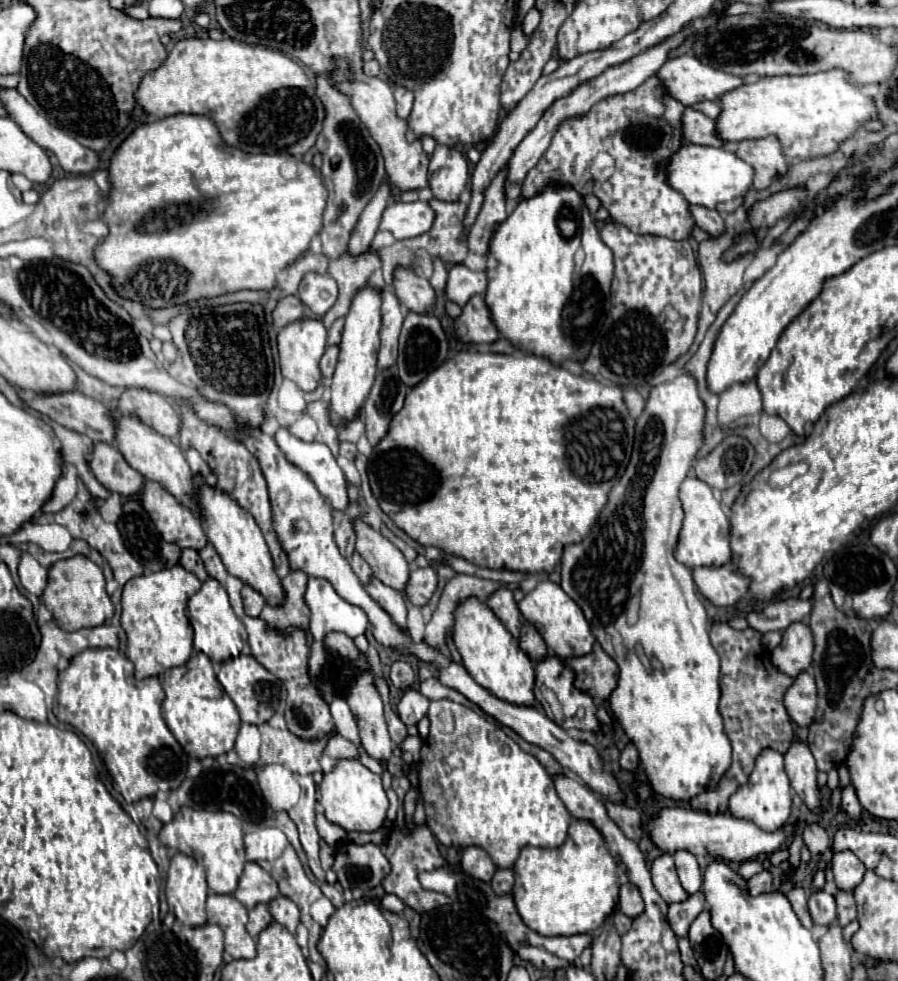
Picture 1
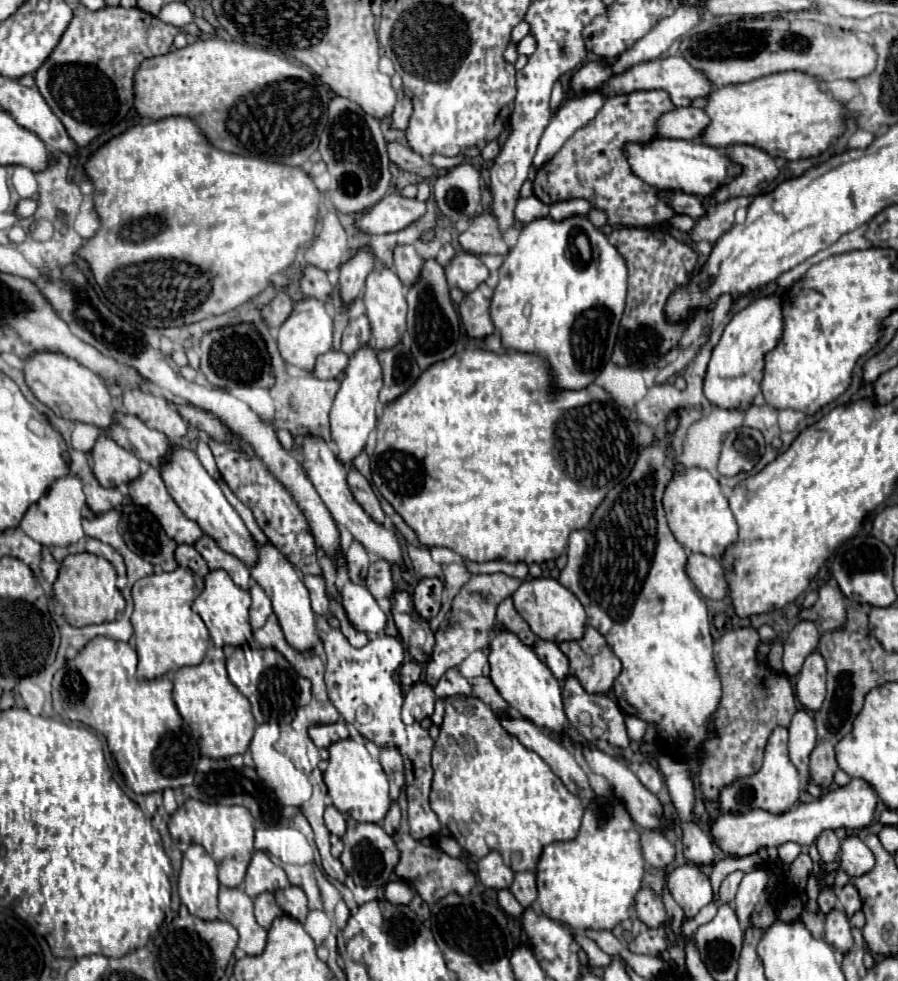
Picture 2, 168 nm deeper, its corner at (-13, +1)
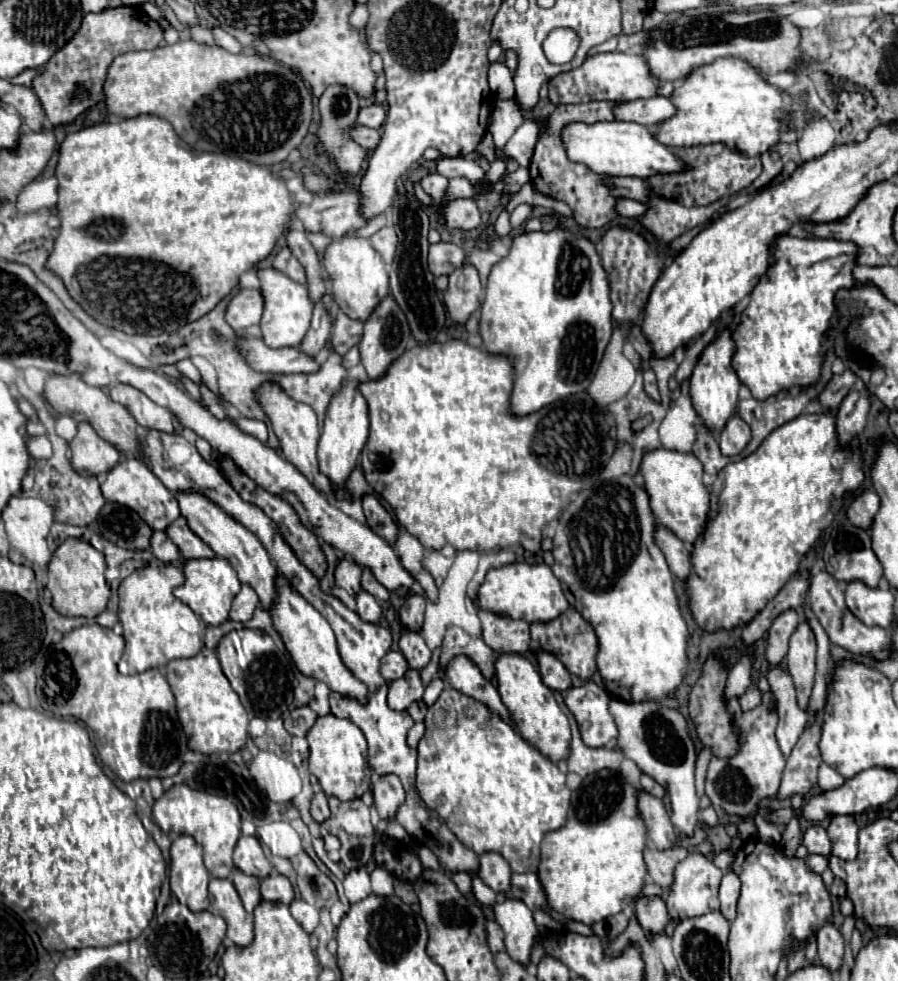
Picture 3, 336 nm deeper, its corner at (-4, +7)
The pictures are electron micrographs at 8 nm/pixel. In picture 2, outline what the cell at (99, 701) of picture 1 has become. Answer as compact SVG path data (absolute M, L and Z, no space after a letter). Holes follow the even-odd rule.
M98 636L56 672L52 682L54 710L106 736L125 784L136 794L190 786L194 782L200 750L172 700L172 680L162 676L140 682L134 674L136 650L126 642Z

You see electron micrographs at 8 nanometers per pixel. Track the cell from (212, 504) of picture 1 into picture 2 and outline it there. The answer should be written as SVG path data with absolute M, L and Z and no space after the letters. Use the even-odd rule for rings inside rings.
M256 542L256 550L258 550L258 560L250 566L250 574L264 588L268 598L272 600L274 614L276 614L280 626L282 626L282 632L284 632L286 640L296 650L308 650L308 648L318 646L320 638L318 638L318 632L316 632L314 612L310 608L308 590L302 582L300 572L288 562L288 558L272 542L264 542L264 544Z

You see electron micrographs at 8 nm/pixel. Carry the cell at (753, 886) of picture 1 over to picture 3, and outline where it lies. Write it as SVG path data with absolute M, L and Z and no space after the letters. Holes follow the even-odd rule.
M727 872L719 886L719 910L729 922L735 920L735 906L739 900L739 892L741 892L741 880L737 878L737 874Z

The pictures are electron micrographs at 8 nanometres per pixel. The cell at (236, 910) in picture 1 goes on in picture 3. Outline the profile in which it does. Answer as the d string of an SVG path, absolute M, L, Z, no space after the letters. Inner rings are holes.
M211 878L209 902L211 910L227 922L227 938L237 946L249 946L253 942L253 914L243 910L233 882L227 878Z

